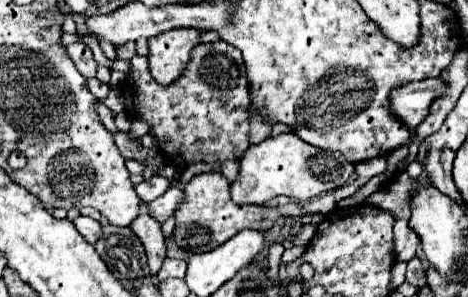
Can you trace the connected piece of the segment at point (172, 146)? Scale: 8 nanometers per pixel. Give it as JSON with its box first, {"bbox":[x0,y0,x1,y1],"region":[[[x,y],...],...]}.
{"bbox":[119,42,251,182],"region":[[[211,42],[211,44],[197,44],[191,50],[191,60],[183,74],[173,84],[157,84],[149,74],[149,64],[145,56],[135,54],[131,60],[131,70],[127,72],[125,82],[119,86],[123,94],[123,104],[127,112],[131,112],[135,118],[141,118],[149,124],[149,134],[155,136],[159,148],[167,156],[175,156],[179,166],[189,166],[197,162],[215,164],[219,166],[221,174],[231,182],[239,172],[239,156],[243,154],[243,148],[249,146],[249,108],[251,108],[251,96],[249,96],[249,80],[245,74],[245,64],[241,58],[241,52],[223,42]]]}

